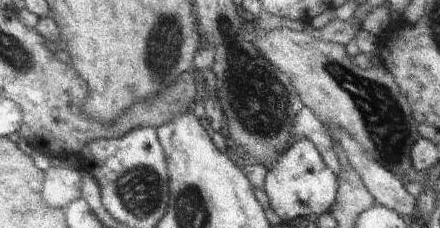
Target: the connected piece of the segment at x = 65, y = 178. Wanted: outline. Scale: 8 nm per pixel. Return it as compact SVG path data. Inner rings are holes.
M69 167L50 168L42 195L50 207L64 210L74 199L82 198L81 173Z

